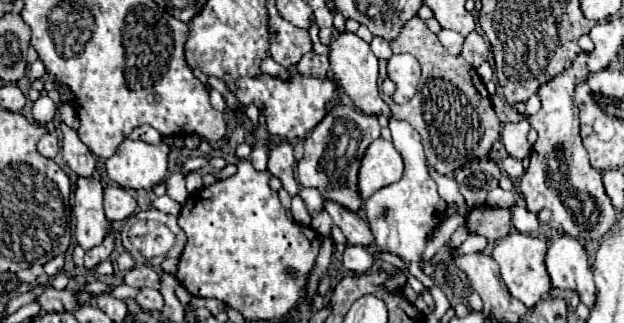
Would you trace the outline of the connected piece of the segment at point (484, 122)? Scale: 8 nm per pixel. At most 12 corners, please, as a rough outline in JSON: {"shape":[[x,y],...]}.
{"shape":[[420,18],[392,50],[420,60],[418,92],[392,118],[420,132],[450,174],[486,156],[500,120],[476,70]]}

